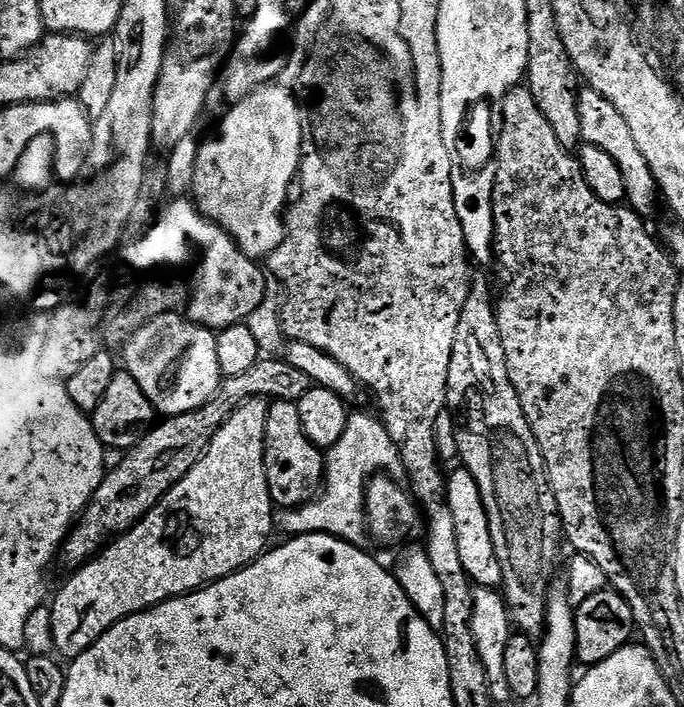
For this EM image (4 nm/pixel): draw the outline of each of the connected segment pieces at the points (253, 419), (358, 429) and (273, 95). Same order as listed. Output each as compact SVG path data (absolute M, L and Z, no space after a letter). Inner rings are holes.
M247 404L234 414L232 420L219 427L216 435L218 443L212 453L199 462L187 479L188 493L185 494L180 509L161 528L138 537L133 544L128 544L117 552L105 551L99 558L84 564L71 577L73 580L61 590L56 598L56 605L50 611L55 647L60 652L62 650L68 656L73 655L72 657L83 654L121 620L136 616L139 612L147 612L150 608L157 608L168 600L190 596L210 584L217 584L219 580L241 572L269 551L268 539L272 536L272 524L274 528L274 505L266 470L267 411L254 409L253 405Z
M356 412L346 420L344 433L330 448L326 460L326 485L319 498L297 510L279 513L278 524L296 536L307 536L310 532L321 532L336 536L347 544L363 545L369 539L365 492L368 483L377 474L400 472L400 451L390 438L387 427L379 419ZM377 420L377 421L376 421ZM332 454L332 456L331 456ZM281 515L281 516L280 516Z
M265 86L251 92L238 106L224 113L216 136L199 145L197 173L194 174L194 203L206 219L232 236L233 242L252 261L264 262L284 244L284 207L288 191L300 172L300 159L306 148L306 116L293 93L281 86Z

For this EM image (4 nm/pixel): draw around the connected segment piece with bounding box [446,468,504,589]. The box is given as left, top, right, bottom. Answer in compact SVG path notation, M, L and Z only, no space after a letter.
M458 468L446 482L446 497L448 510L455 522L455 530L458 534L458 552L461 555L462 564L473 582L473 585L481 588L501 587L504 580L503 568L496 556L496 547L492 544L492 531L489 528L488 508L481 496L479 484L474 476L465 468Z

